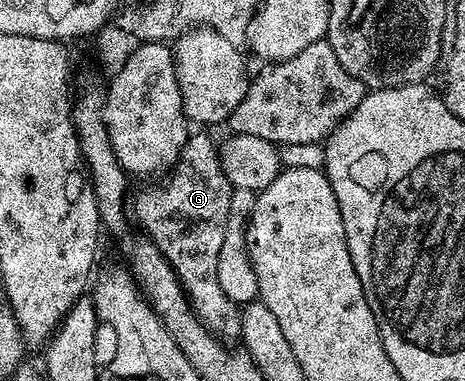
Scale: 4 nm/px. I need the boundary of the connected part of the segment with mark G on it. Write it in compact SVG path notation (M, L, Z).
M192 132L179 162L166 174L164 181L167 182L160 189L151 183L136 197L134 194L134 220L143 224L142 232L161 250L179 276L199 320L216 335L235 337L239 332L240 310L223 294L221 283L217 283L217 254L225 239L232 188L219 162L216 142L211 142L203 133Z

